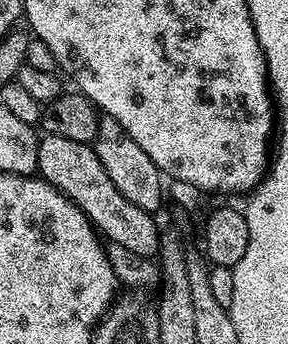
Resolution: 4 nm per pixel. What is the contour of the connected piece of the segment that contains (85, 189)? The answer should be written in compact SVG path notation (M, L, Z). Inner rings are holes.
M54 133L42 136L37 142L37 173L44 180L50 181L60 193L66 193L89 216L93 228L106 242L119 243L119 247L140 257L153 259L158 256L162 230L157 229L156 223L153 222L154 214L143 211L143 207L135 207L135 203L131 203L131 199L123 199L123 195L119 195L119 187L115 187L115 183L111 183L111 179L107 179L107 171L103 171L103 163L99 163L92 144L84 145L75 139L67 139L63 135Z

